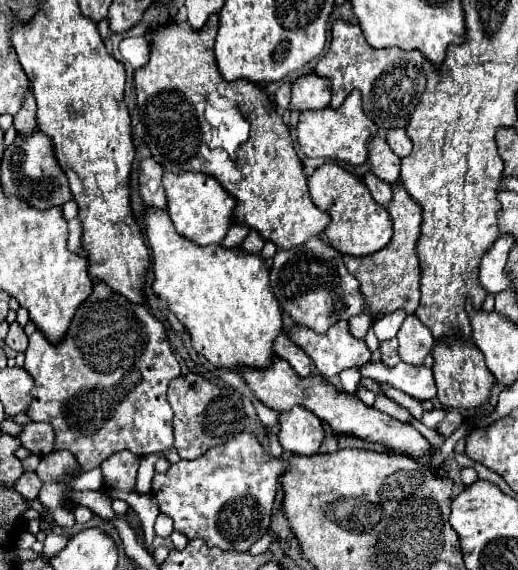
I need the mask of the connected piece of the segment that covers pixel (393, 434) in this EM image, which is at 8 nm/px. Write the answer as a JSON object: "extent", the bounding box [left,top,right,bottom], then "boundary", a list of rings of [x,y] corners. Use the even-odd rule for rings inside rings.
{"extent":[237,358,433,464],"boundary":[[[275,358],[273,366],[269,366],[267,370],[237,368],[237,372],[247,380],[247,384],[255,392],[255,396],[261,402],[265,402],[265,406],[269,406],[277,412],[289,412],[293,406],[303,406],[303,408],[311,410],[319,420],[327,422],[331,426],[333,434],[337,434],[337,436],[345,434],[345,436],[353,436],[359,440],[377,442],[377,444],[385,446],[385,450],[389,454],[413,456],[413,460],[419,460],[421,464],[433,462],[433,446],[411,424],[403,424],[371,406],[365,406],[355,394],[347,394],[341,388],[335,388],[321,374],[317,374],[317,376],[311,374],[307,378],[301,378],[281,358]]]}

